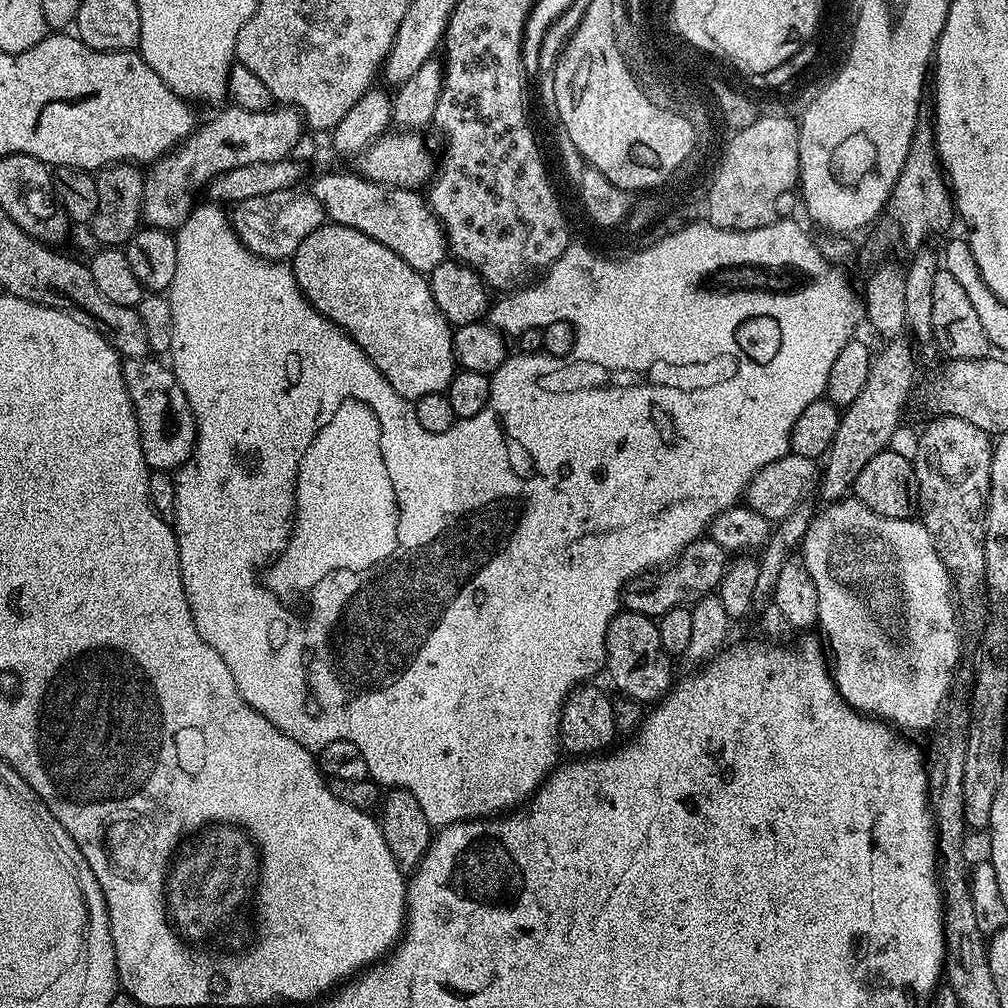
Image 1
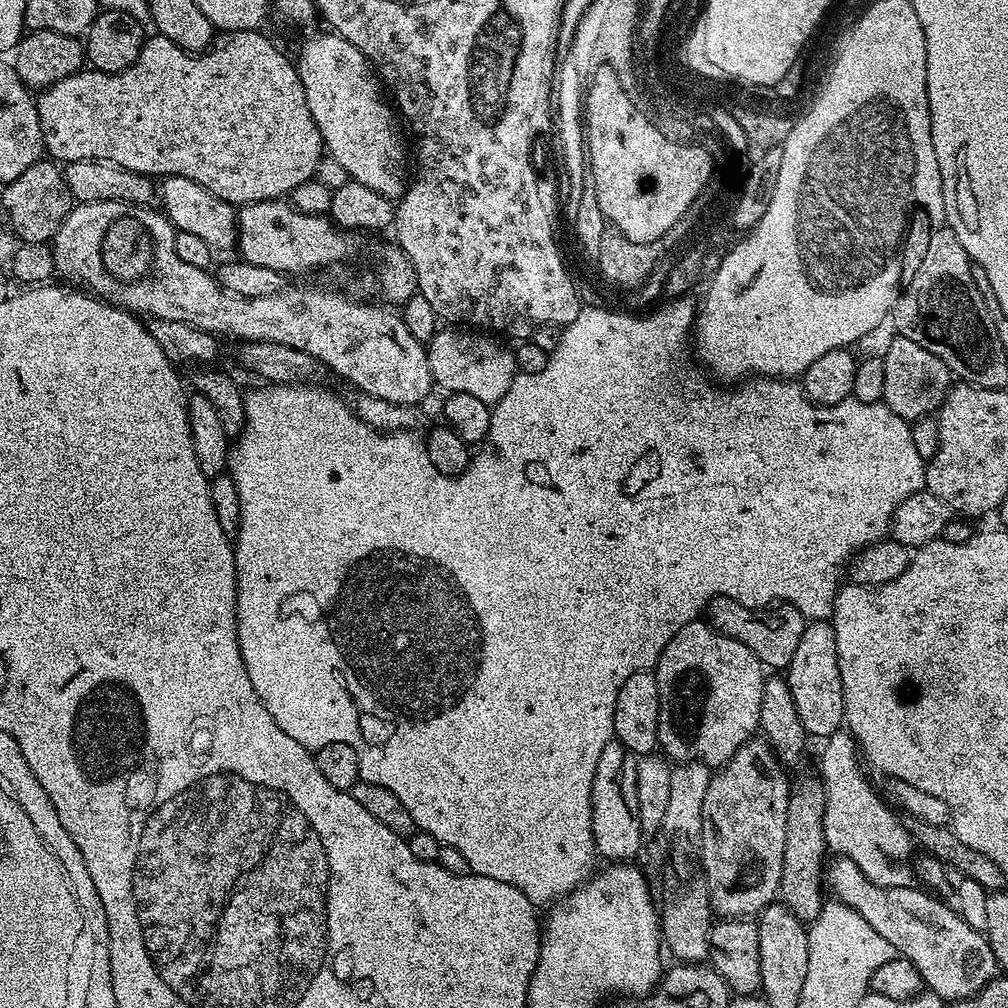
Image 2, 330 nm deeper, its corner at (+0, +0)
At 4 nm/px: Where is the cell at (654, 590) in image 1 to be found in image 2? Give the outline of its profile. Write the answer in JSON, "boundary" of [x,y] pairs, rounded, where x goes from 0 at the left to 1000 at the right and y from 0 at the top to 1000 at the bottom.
{"boundary":[[[713,591],[702,599],[700,618],[712,629],[739,639],[763,664],[781,665],[784,653],[788,653],[788,644],[796,634],[800,616],[797,609],[785,599],[771,598],[768,605],[763,605],[736,601],[736,597],[728,597],[728,593]]]}

